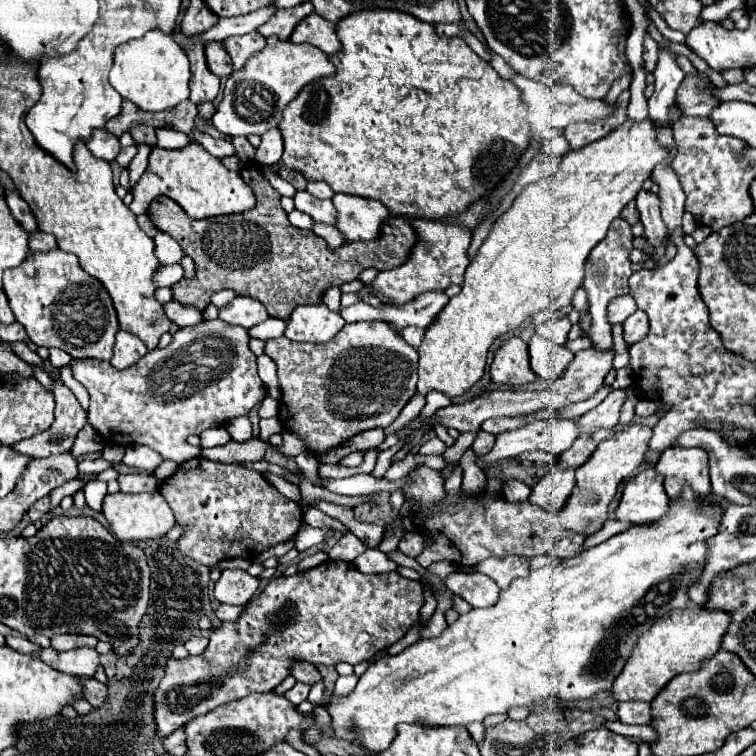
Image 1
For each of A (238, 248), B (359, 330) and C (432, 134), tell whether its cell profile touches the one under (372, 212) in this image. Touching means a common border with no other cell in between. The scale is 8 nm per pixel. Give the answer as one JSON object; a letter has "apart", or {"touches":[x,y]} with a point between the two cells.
{"A":{"touches":[374,237]},"B":"apart","C":{"touches":[366,197]}}

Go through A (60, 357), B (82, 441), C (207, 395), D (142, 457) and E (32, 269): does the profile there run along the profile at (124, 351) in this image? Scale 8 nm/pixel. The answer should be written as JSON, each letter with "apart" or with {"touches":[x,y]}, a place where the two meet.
{"A":"apart","B":"apart","C":{"touches":[129,366]},"D":"apart","E":{"touches":[114,344]}}

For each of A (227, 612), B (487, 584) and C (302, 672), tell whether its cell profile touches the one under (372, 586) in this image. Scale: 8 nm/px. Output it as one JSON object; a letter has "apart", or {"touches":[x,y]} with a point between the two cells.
{"A":{"touches":[238,619]},"B":"apart","C":{"touches":[301,659]}}

